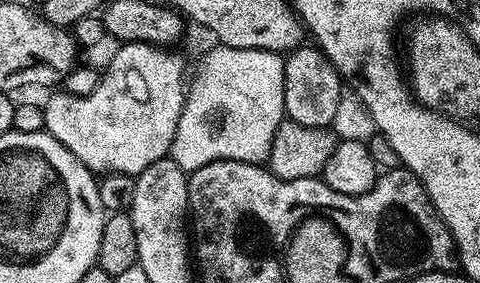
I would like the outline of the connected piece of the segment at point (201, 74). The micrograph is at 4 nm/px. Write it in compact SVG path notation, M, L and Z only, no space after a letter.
M215 46L201 57L200 64L196 67L196 76L193 79L191 76L187 84L184 108L178 117L178 129L174 133L170 158L185 173L202 169L202 165L210 165L219 159L233 159L257 165L267 164L270 149L274 145L274 133L278 133L278 125L286 118L284 113L285 56L279 51Z

